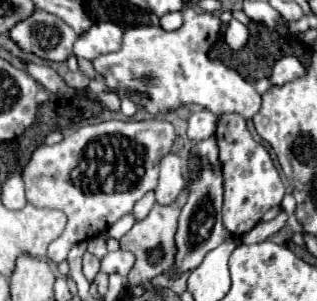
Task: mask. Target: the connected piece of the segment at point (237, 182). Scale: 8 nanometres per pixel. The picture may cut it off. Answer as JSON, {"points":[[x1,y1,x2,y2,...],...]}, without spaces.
{"points":[[229,113,221,115,217,121,217,145,219,145,219,161,221,161,221,171,225,179,225,201,223,201,223,227,239,239,247,231,251,231,263,217,263,213,275,205,281,203,285,195,285,185,279,177,279,171,275,169,267,149,257,143,249,129,247,123,241,115]]}

